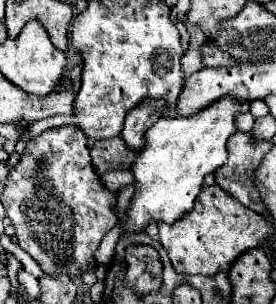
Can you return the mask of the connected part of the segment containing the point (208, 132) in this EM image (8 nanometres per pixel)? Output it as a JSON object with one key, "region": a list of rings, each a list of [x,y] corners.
{"region":[[[224,96],[220,102],[182,118],[160,118],[146,132],[146,146],[140,150],[132,174],[134,184],[122,188],[116,198],[118,216],[126,218],[124,230],[144,230],[150,220],[158,222],[174,222],[182,214],[190,212],[194,200],[202,188],[202,180],[206,174],[216,172],[228,158],[228,138],[238,130],[236,114],[248,112],[248,102],[240,102],[238,98]]]}

